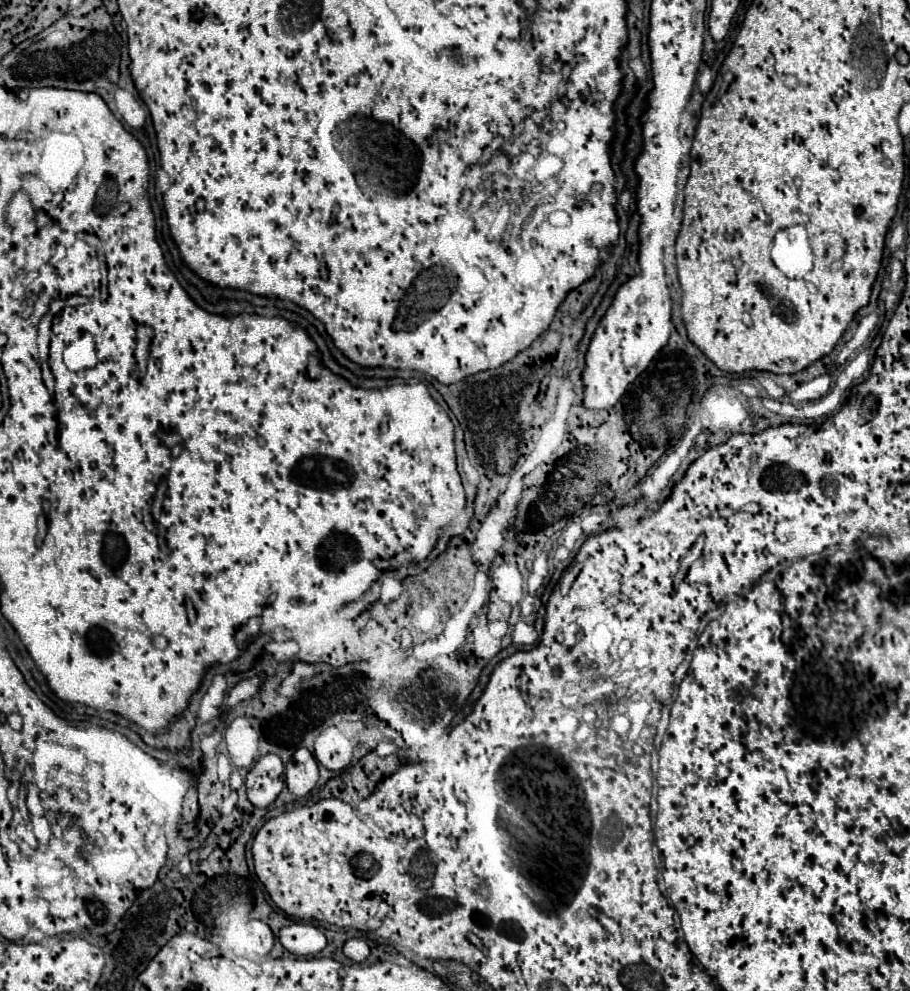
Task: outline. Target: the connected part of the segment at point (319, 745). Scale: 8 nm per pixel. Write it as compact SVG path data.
M328 727L318 735L314 755L326 769L344 771L352 759L352 743L336 727Z

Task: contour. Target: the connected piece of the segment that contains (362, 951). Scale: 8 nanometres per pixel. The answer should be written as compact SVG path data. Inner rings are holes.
M348 939L344 943L344 955L356 963L364 961L370 955L370 947L366 945L366 941L362 939Z

